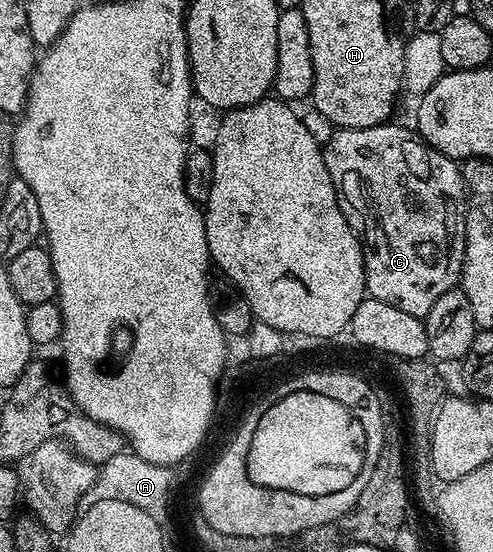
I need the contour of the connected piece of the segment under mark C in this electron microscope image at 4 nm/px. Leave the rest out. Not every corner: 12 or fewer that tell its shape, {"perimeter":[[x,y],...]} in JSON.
{"perimeter":[[413,129],[322,155],[366,293],[423,320],[459,285],[468,197]]}

